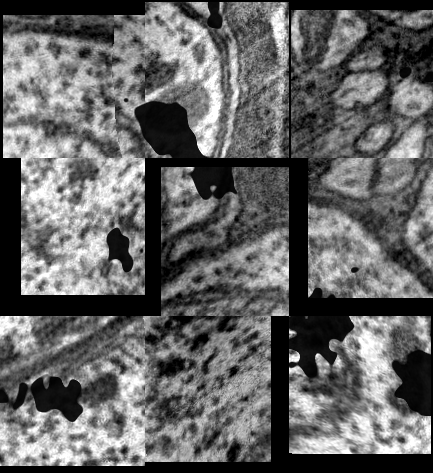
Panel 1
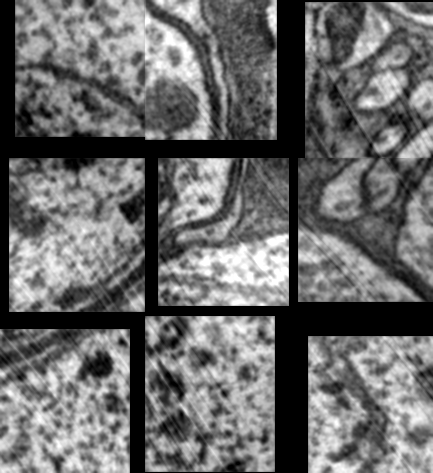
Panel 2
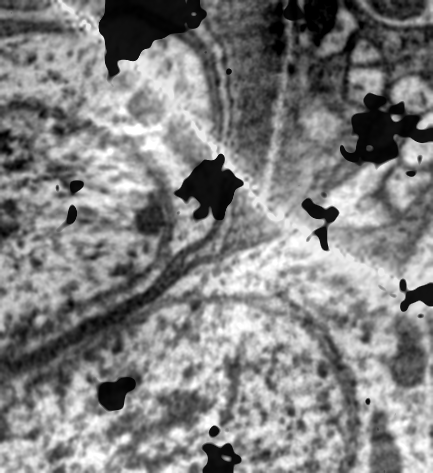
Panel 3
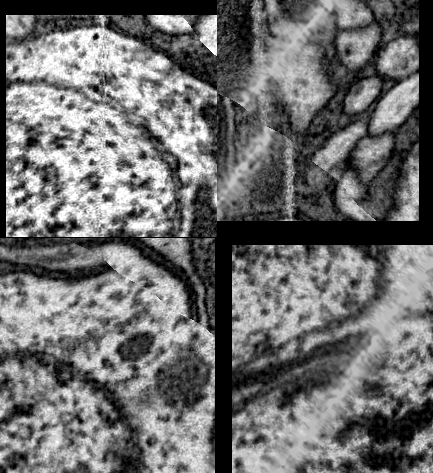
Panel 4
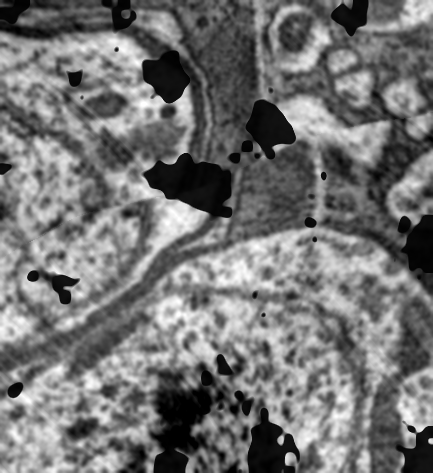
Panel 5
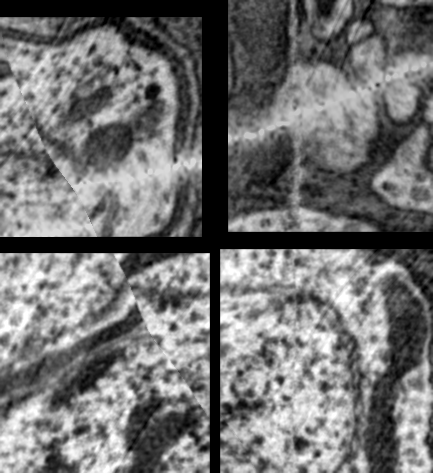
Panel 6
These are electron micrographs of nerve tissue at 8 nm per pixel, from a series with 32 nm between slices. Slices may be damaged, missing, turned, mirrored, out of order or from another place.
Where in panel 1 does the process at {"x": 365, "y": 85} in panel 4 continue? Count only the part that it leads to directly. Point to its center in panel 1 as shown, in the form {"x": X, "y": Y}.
{"x": 372, "y": 141}

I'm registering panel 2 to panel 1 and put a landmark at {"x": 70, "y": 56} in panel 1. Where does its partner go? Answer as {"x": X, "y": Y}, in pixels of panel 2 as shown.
{"x": 78, "y": 5}

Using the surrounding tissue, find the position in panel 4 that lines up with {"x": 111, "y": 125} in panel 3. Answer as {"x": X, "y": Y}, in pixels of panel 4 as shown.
{"x": 102, "y": 368}

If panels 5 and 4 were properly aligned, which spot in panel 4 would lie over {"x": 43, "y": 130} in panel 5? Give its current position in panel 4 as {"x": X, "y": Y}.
{"x": 71, "y": 380}

